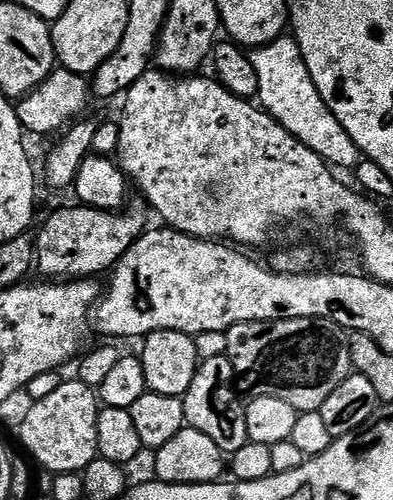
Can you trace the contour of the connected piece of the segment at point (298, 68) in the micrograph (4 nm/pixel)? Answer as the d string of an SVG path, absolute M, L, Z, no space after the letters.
M282 35L266 45L256 46L249 53L251 63L255 67L255 75L259 75L260 108L270 113L284 129L291 131L299 143L303 143L315 155L319 155L325 164L334 170L356 170L357 164L363 160L361 148L343 131L339 119L323 103L323 95L315 87L315 79L311 79L311 71L307 71L307 63L303 59L301 49L297 46L297 38Z

